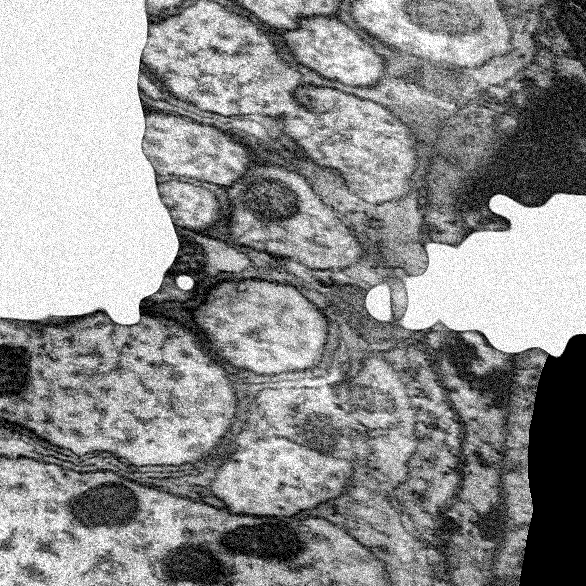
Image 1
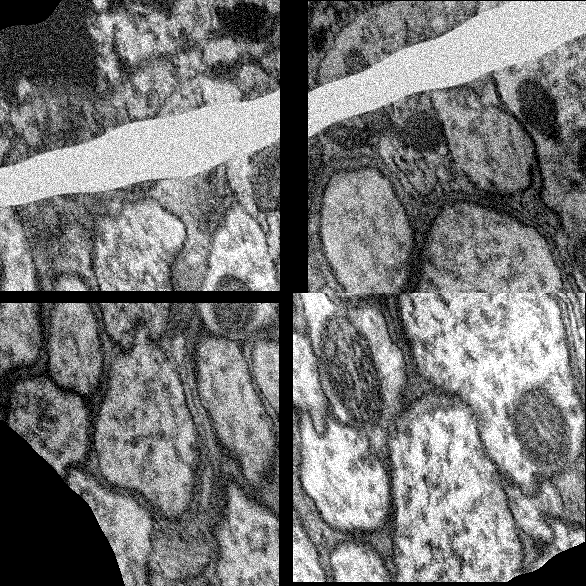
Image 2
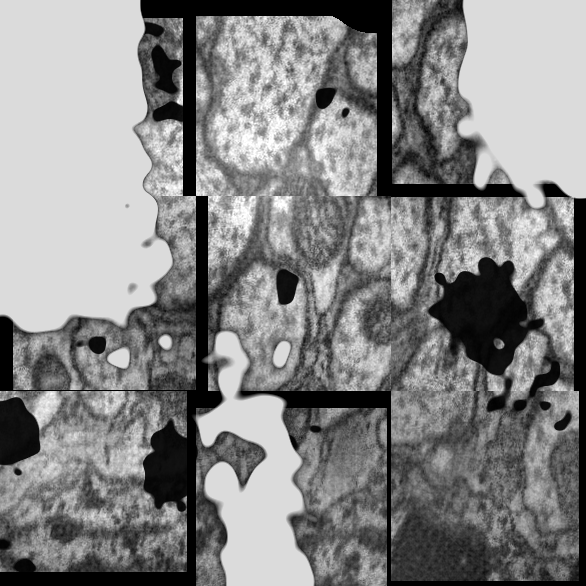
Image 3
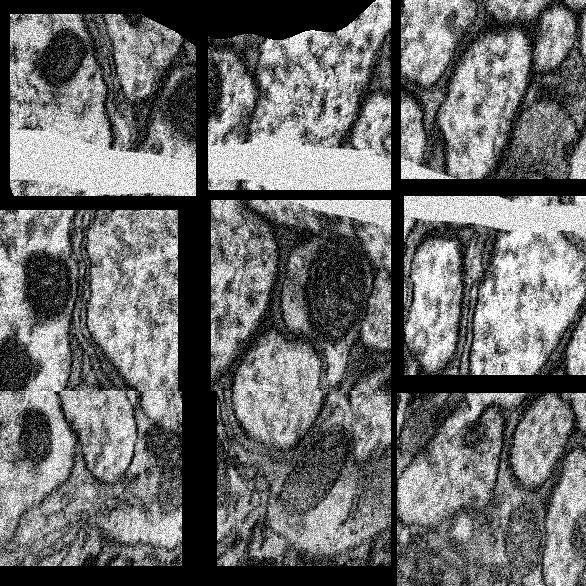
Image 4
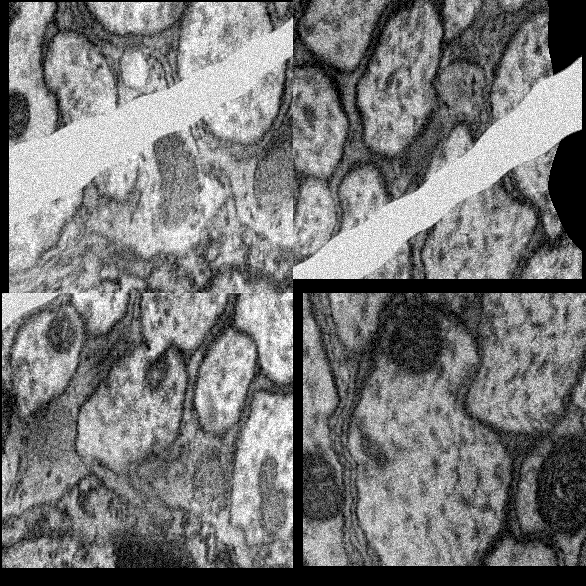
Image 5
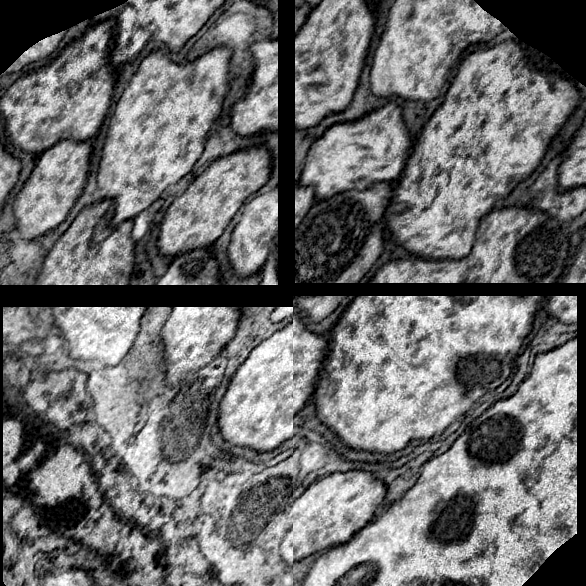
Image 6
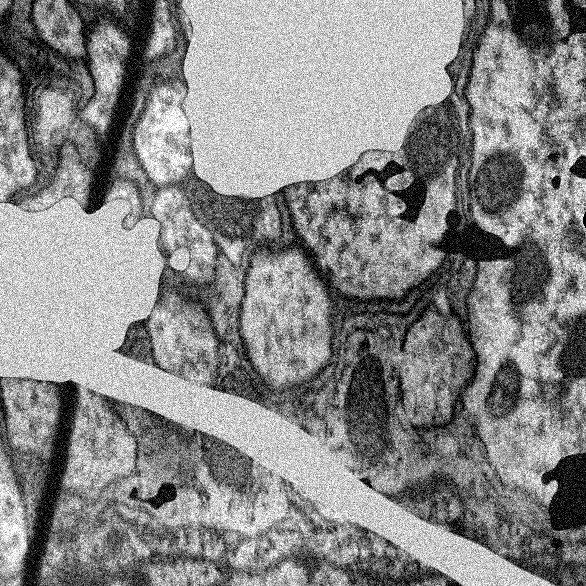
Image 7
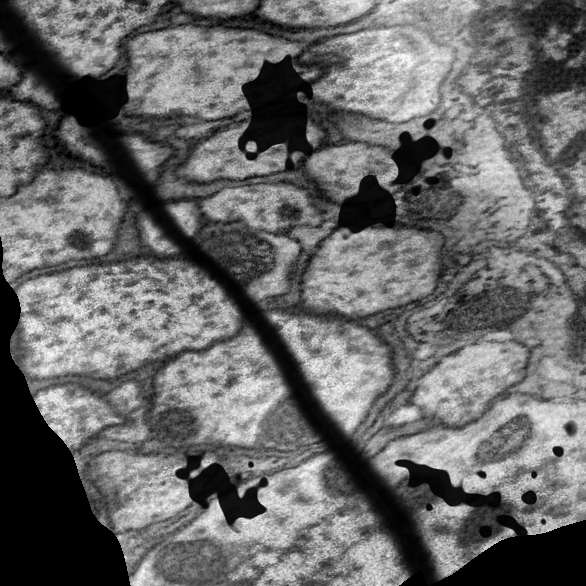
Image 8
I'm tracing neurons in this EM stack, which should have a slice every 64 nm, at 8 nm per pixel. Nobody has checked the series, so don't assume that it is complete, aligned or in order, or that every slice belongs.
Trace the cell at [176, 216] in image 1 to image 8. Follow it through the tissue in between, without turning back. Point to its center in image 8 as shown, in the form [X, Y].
[275, 206]

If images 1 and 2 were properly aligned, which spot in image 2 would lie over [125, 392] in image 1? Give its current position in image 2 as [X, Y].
[484, 304]

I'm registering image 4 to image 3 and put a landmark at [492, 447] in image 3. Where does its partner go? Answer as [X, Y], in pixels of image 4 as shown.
[513, 518]

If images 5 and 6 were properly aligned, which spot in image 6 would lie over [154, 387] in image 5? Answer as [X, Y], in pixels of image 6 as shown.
[95, 241]

